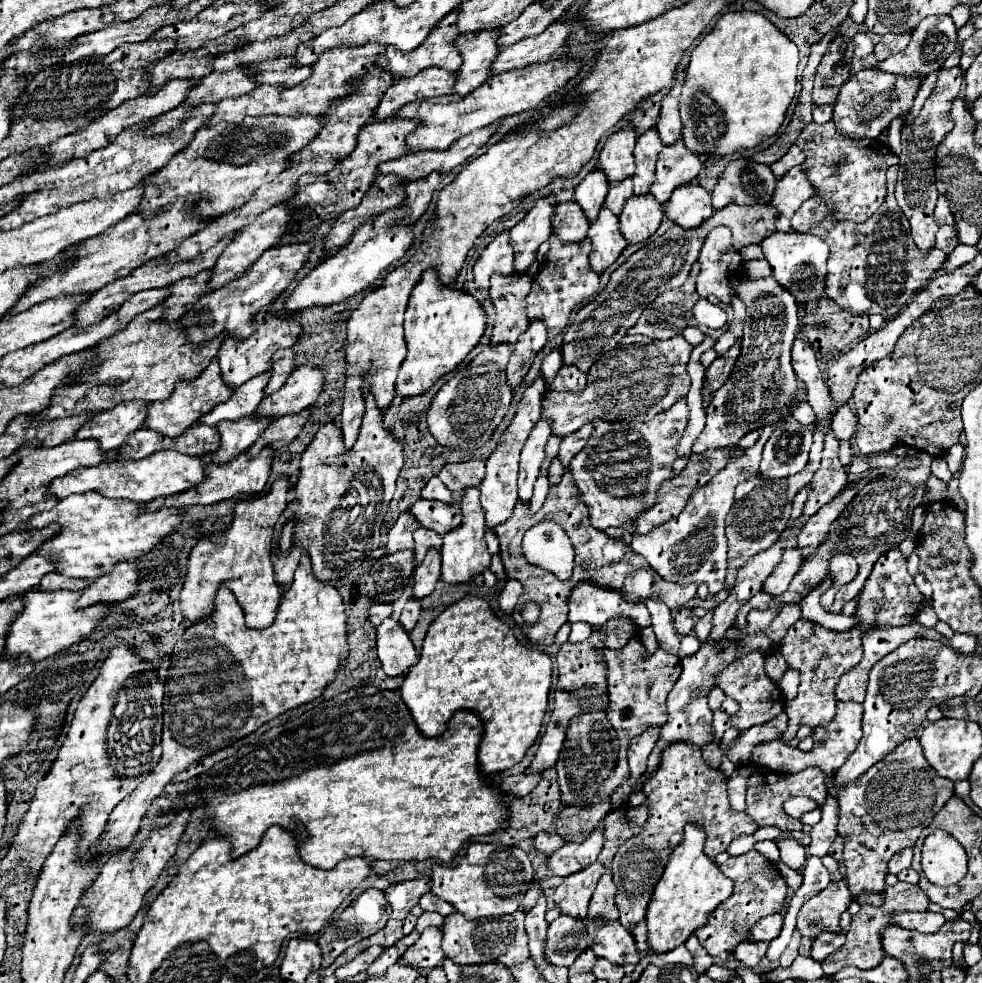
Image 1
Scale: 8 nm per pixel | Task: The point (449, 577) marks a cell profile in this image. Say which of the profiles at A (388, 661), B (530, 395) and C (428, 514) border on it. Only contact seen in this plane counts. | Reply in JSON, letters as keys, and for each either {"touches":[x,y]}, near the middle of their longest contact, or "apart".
{"A":"apart","B":{"touches":[482,508]},"C":{"touches":[459,525]}}

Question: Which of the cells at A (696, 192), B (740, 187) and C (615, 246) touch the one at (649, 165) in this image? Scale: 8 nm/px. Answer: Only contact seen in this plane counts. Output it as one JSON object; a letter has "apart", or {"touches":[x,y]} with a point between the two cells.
{"A":"apart","B":"apart","C":"apart"}

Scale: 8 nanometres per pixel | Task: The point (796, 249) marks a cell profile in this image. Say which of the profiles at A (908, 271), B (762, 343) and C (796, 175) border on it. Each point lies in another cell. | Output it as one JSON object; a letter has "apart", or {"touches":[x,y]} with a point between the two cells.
{"A":{"touches":[827,257]},"B":{"touches":[787,290]},"C":{"touches":[785,231]}}

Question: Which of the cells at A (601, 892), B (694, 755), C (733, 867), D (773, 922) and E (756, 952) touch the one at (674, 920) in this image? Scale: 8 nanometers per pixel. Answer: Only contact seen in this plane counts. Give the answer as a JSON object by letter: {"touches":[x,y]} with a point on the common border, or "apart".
{"A":"apart","B":{"touches":[680,842]},"C":{"touches":[720,902]},"D":"apart","E":"apart"}

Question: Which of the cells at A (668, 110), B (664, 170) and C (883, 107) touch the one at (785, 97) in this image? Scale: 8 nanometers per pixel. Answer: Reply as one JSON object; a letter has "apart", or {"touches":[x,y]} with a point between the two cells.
{"A":{"touches":[681,127]},"B":{"touches":[689,148]},"C":"apart"}

